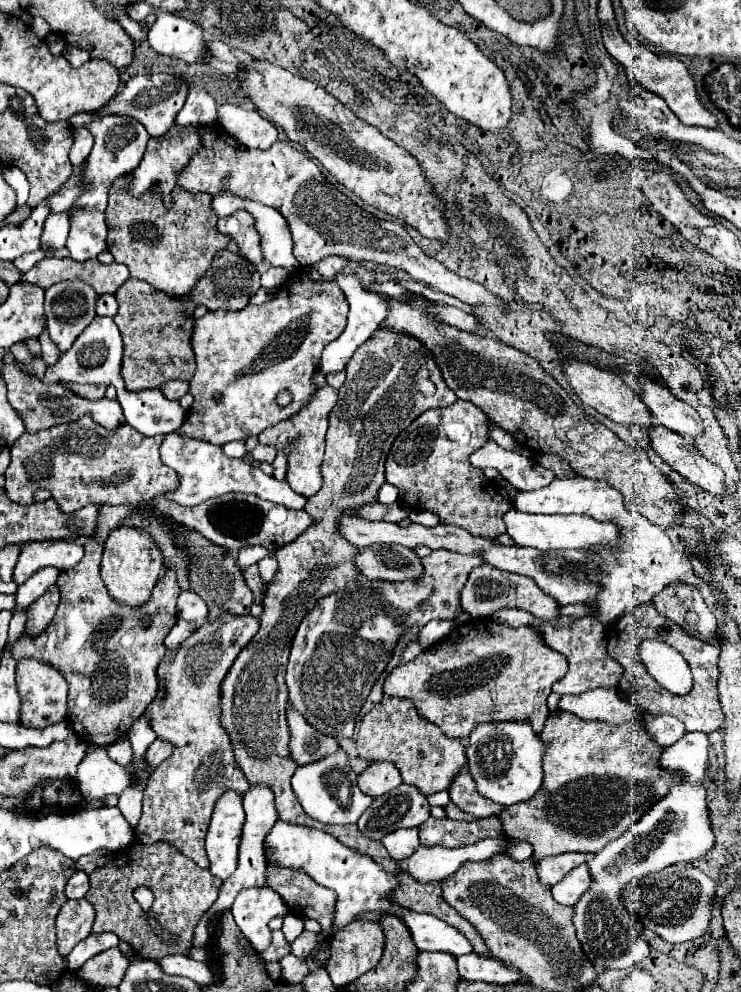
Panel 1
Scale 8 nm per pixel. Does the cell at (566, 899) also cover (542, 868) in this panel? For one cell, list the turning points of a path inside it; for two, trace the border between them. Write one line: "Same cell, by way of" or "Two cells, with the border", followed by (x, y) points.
Two cells, with the border (551, 890), (551, 887), (558, 883), (571, 869), (586, 863)

